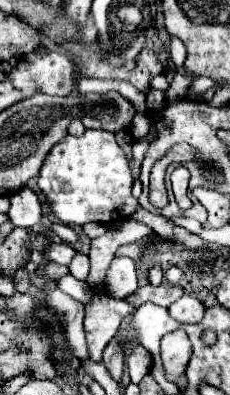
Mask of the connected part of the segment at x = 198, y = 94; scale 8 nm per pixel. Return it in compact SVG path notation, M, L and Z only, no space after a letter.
M198 77L194 83L192 83L192 87L190 87L190 99L196 99L196 101L202 101L202 93L204 91L208 91L210 87L214 87L214 79L206 79L206 77Z

